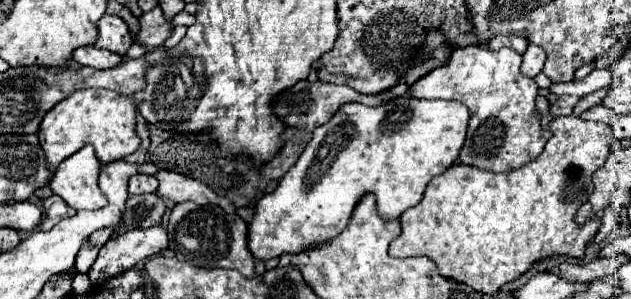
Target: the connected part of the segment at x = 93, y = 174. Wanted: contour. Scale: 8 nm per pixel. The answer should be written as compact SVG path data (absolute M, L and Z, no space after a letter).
M92 145L82 147L78 153L64 159L50 181L50 187L72 209L102 209L106 205L104 193L98 187L100 163Z

